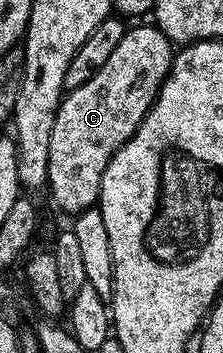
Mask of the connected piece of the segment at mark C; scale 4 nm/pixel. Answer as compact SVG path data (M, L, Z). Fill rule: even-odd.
M153 23L139 24L139 28L127 27L116 50L108 54L108 62L84 86L69 89L58 108L52 142L48 142L48 192L69 214L97 205L100 182L112 154L136 134L170 73L175 45Z

